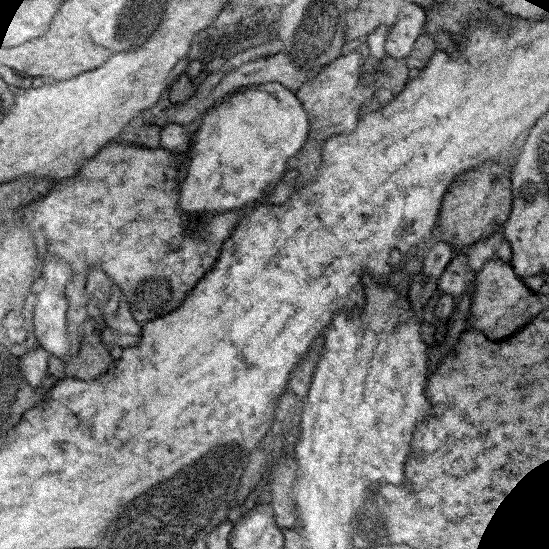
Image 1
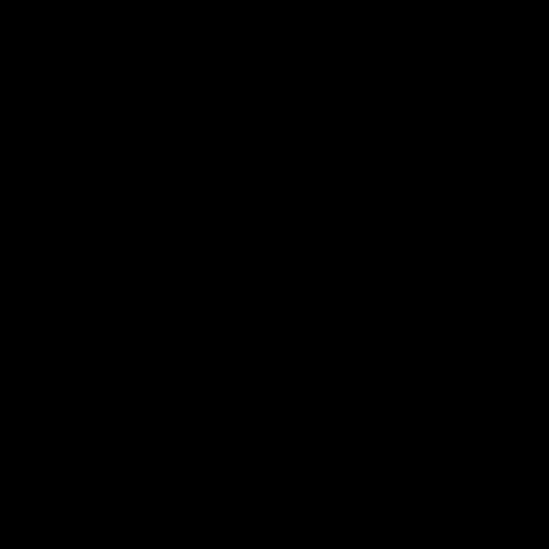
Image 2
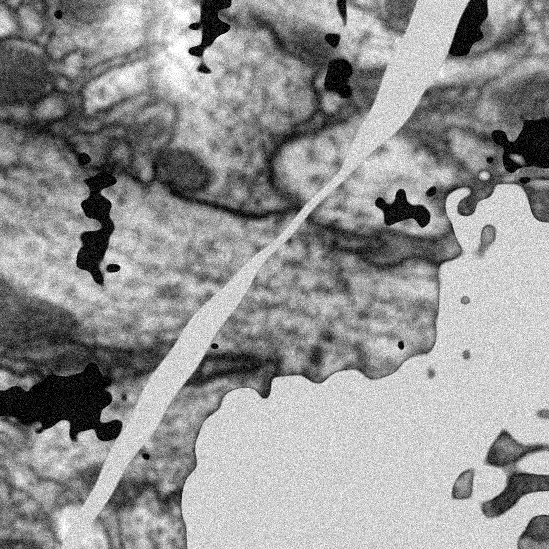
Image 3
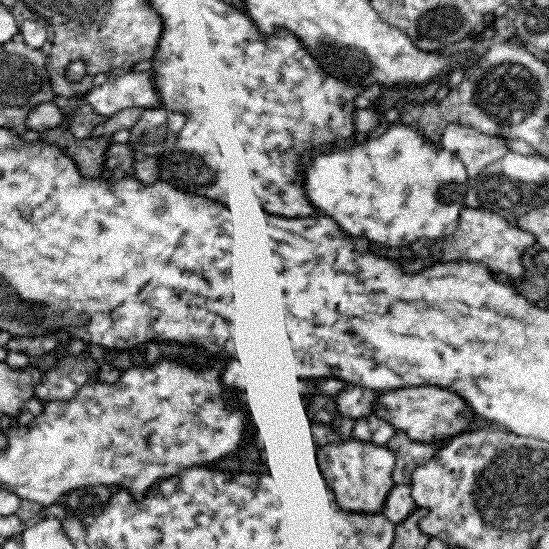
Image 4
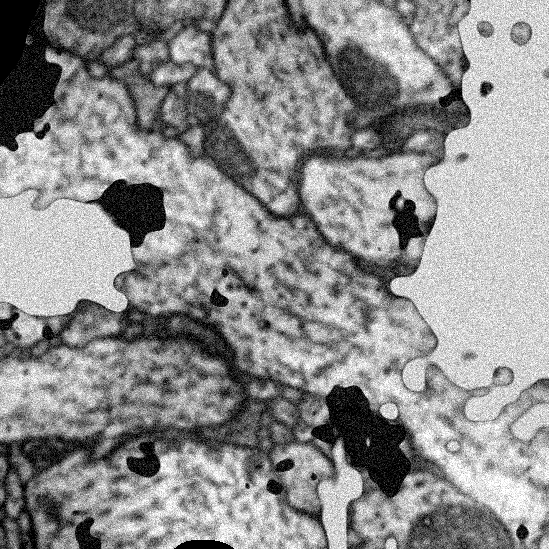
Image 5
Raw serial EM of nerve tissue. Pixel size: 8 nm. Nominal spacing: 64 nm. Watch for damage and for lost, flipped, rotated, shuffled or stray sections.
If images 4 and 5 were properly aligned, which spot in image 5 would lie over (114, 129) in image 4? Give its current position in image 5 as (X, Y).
(179, 79)

